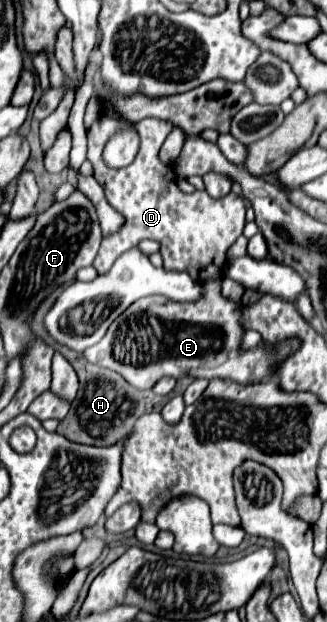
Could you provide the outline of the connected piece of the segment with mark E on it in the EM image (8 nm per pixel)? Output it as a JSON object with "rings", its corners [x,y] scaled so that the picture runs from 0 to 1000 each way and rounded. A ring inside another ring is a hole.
{"rings":[[[676,450],[633,453],[621,466],[621,479],[609,486],[523,486],[505,482],[505,476],[450,476],[419,486],[407,486],[327,531],[309,550],[260,563],[260,576],[284,585],[303,585],[315,592],[364,598],[401,621],[425,627],[456,627],[492,611],[498,605],[554,608],[584,601],[590,608],[688,608],[731,617],[786,617],[847,601],[853,588],[896,569],[908,559],[920,559],[914,543],[878,543],[847,553],[792,553],[780,559],[749,563],[737,556],[749,527],[737,524],[737,492],[719,486],[700,486],[676,476]]]}

